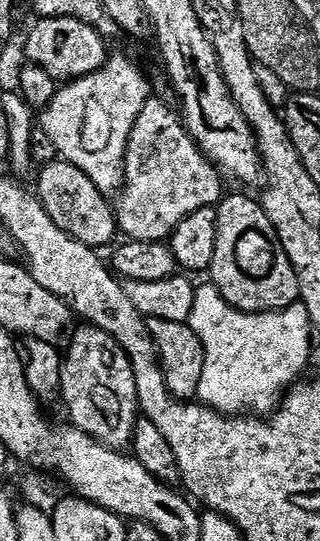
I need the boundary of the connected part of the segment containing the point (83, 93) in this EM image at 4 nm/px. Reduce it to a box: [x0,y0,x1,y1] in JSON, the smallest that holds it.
[37,54,153,197]

